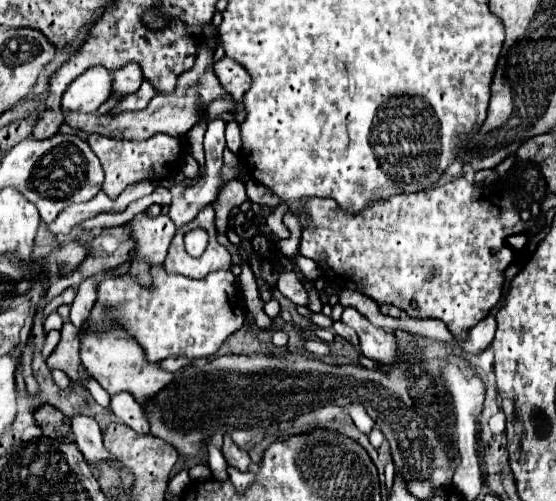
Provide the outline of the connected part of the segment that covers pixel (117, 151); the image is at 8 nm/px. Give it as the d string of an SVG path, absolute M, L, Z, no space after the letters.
M155 134L155 136L139 142L115 140L115 138L107 138L107 136L89 136L89 146L105 170L103 192L109 198L117 198L127 186L137 184L141 180L161 182L163 178L173 178L173 174L177 174L179 162L181 162L181 142L167 134Z

